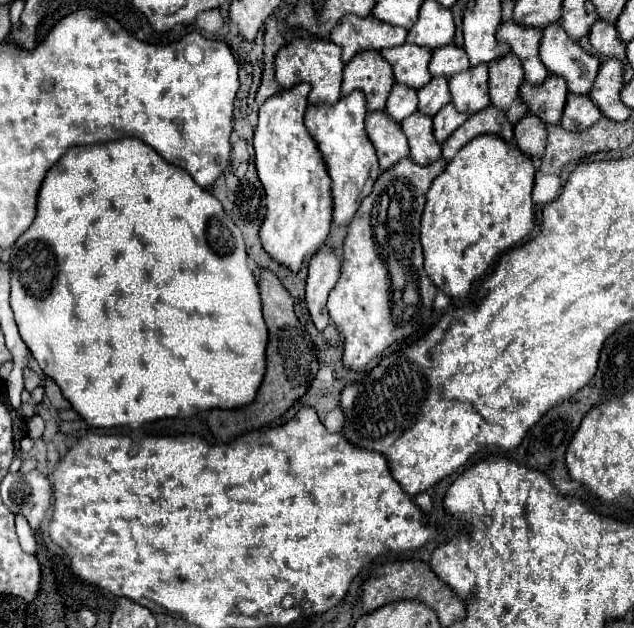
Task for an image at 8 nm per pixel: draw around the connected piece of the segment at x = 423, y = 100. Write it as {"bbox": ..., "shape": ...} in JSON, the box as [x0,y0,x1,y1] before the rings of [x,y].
{"bbox":[418,78,450,116],"shape":[[[432,78],[422,90],[418,90],[418,112],[424,116],[438,114],[450,102],[450,90],[446,78]]]}

